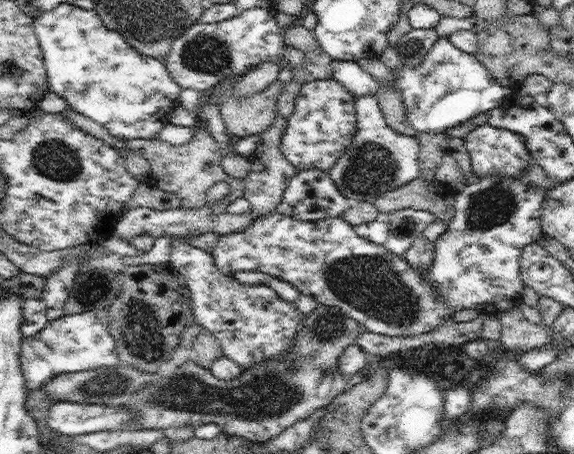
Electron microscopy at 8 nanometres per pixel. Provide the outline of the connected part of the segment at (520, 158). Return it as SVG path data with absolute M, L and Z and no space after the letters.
M489 123L477 126L465 137L464 141L470 155L473 172L479 178L491 177L491 175L500 175L503 178L520 178L533 161L525 147L523 135L492 126Z

